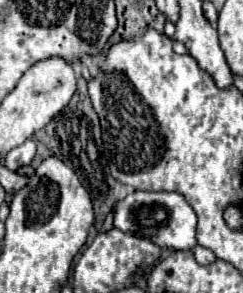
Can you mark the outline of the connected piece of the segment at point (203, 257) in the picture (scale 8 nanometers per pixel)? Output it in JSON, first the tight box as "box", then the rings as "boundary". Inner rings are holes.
{"box":[194,245,216,265],"boundary":[[[200,245],[194,247],[194,255],[196,255],[196,261],[198,261],[200,265],[212,265],[212,263],[216,261],[214,253],[212,253],[210,249],[206,249],[206,247],[200,247]]]}

